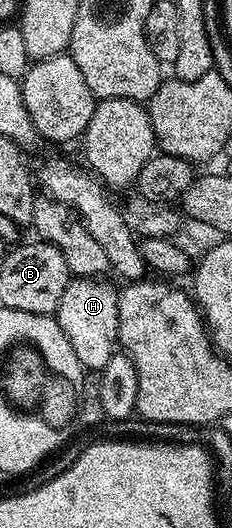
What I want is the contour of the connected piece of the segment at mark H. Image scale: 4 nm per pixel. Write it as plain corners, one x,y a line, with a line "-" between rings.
72,277
71,283
65,288
65,293
61,295
61,304
57,304
53,315
61,324
61,332
69,336
69,344
73,344
73,352
77,355
77,360
82,364
84,371
87,372
103,371
105,364
109,364
109,360
117,353
119,346
119,325
117,324
119,290
103,281
107,280

